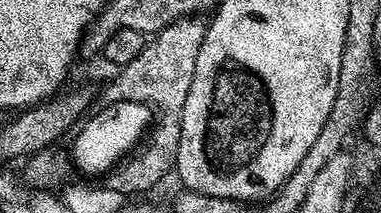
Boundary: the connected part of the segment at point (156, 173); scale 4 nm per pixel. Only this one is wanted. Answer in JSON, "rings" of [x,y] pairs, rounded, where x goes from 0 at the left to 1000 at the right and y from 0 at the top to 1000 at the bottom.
{"rings":[[[486,75],[433,122],[383,197],[375,244],[354,282],[315,319],[286,399],[252,441],[241,498],[247,526],[328,469],[388,493],[402,545],[375,676],[299,775],[273,836],[273,873],[346,925],[396,892],[441,808],[446,817],[457,798],[478,624],[480,493],[499,432],[541,122],[541,94],[520,75]]]}

